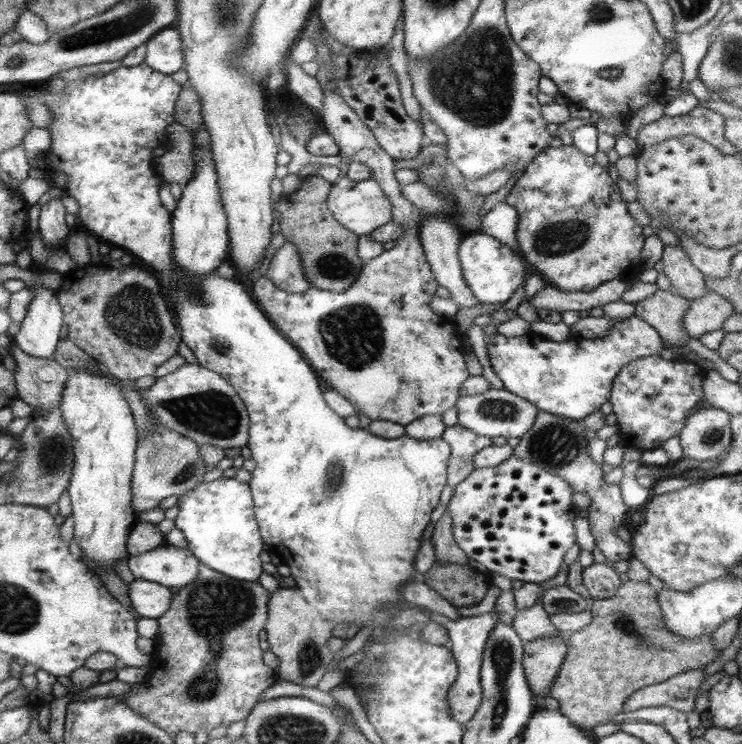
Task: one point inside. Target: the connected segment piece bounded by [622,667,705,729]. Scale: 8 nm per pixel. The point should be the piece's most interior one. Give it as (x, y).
(679, 692)

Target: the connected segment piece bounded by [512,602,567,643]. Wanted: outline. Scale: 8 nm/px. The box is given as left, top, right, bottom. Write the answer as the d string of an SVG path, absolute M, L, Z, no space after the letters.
M537 603L524 610L516 610L512 617L512 627L524 643L531 642L537 638L551 638L561 636L564 641L565 633L558 631L548 619L548 614L541 609Z

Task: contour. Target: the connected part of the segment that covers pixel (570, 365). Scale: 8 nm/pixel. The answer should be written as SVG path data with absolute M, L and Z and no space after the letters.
M633 315L625 319L620 322L612 321L611 329L605 335L593 339L571 336L563 342L551 342L531 332L511 338L495 334L493 338L487 338L485 343L490 367L502 382L503 389L527 400L535 405L537 410L582 421L608 402L613 380L623 365L635 359L659 355L663 348L657 332L643 323L638 316Z

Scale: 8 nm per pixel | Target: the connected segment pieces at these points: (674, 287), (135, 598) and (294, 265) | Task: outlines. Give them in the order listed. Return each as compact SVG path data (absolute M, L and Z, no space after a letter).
M665 245L661 252L663 273L669 279L671 292L687 301L701 298L705 290L704 276L691 264L679 246Z
M133 579L128 585L128 598L134 612L143 618L159 618L172 603L172 594L167 587L139 579Z
M285 241L274 253L264 277L270 279L281 290L288 291L289 294L293 292L301 294L309 288L309 283L301 269L297 247L289 241Z

